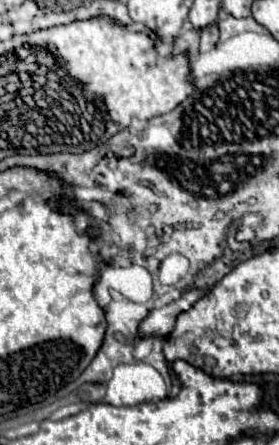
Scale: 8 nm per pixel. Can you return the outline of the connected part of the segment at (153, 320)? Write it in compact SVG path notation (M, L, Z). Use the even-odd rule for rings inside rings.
M188 290L182 292L180 298L176 298L174 302L152 310L138 326L138 336L158 336L158 338L166 338L170 334L170 330L174 328L174 318L182 312L188 310L202 294L206 294L206 290Z

